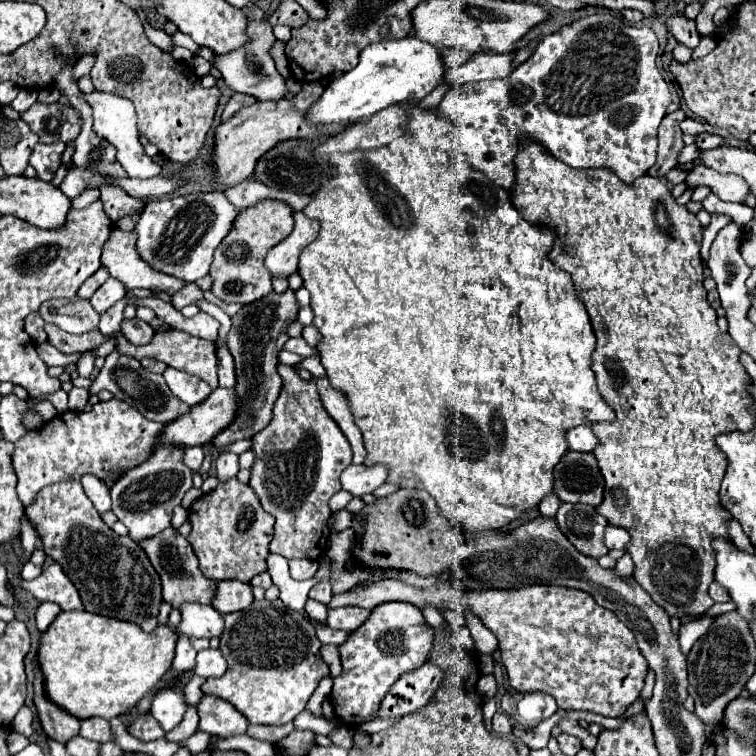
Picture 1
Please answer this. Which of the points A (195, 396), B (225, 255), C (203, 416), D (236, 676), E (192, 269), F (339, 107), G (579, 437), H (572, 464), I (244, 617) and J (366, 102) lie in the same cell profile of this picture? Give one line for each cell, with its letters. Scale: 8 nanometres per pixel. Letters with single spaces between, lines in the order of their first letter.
A
B
C
D I
E
F J
G
H

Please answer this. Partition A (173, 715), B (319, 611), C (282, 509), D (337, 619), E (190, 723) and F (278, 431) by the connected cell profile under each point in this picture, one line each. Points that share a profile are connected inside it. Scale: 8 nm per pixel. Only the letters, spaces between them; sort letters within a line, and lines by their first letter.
A
B
C F
D
E

